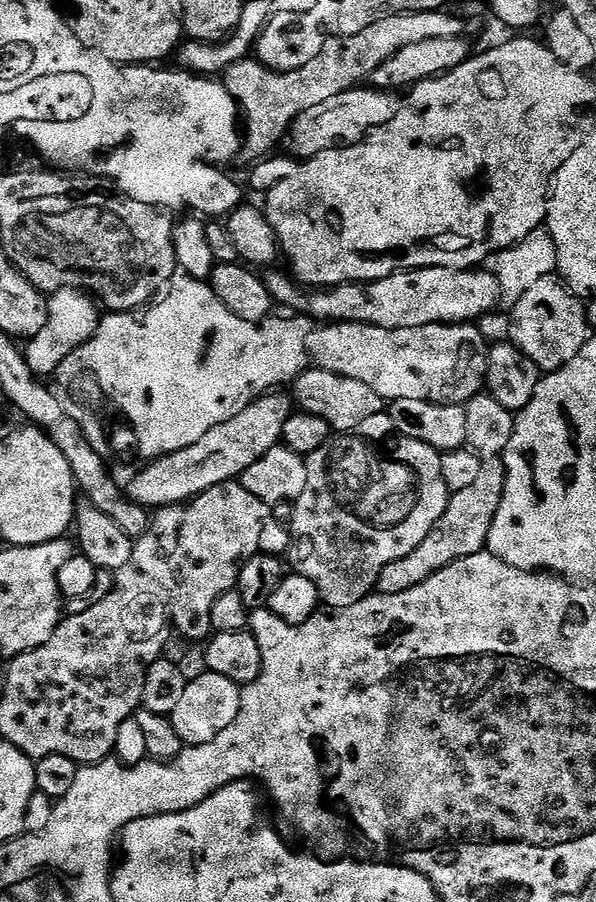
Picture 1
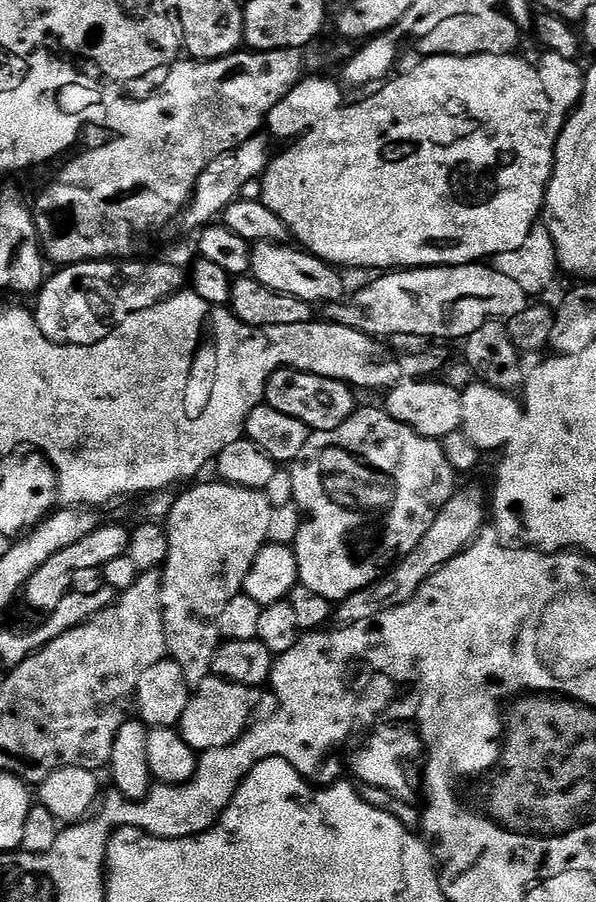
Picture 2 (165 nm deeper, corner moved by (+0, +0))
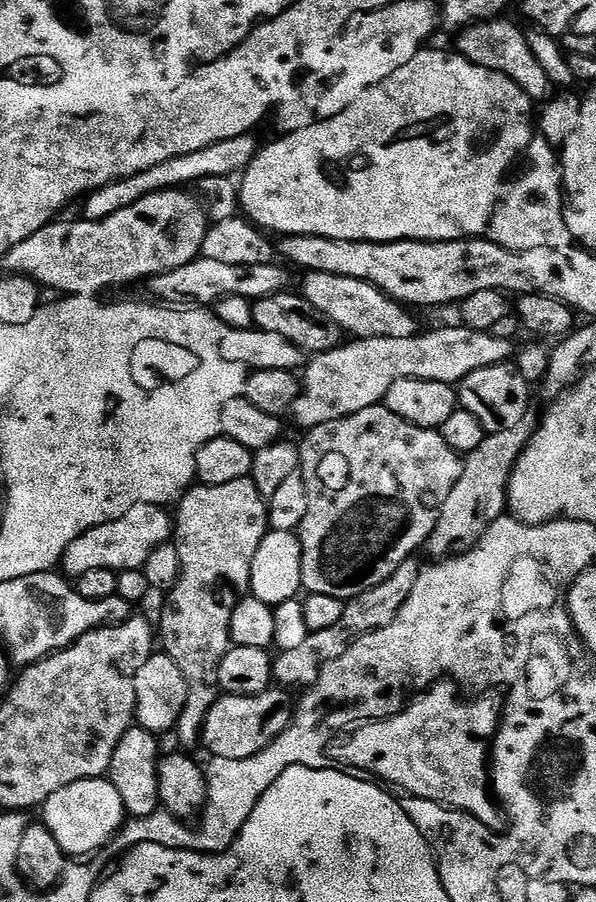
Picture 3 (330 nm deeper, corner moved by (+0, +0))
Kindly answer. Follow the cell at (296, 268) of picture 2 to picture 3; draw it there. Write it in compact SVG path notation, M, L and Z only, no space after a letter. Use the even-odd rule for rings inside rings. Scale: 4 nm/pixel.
M309 272L304 278L302 295L308 299L310 306L318 306L326 318L333 320L341 333L357 340L387 336L410 338L417 335L416 320L408 313L411 311L382 290L370 286L370 282L358 282L358 278L342 278L338 274L320 272Z

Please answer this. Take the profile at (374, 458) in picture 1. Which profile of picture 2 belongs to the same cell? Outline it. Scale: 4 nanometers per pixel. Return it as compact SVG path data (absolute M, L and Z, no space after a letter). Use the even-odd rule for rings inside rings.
M376 406L376 408L357 407L356 412L350 418L346 418L346 422L342 422L342 426L338 426L334 430L326 430L324 433L328 435L328 460L322 456L320 462L322 462L322 466L328 466L328 468L322 468L322 470L328 470L328 500L326 500L326 492L324 492L324 488L320 486L320 480L318 480L318 468L320 468L318 460L312 460L312 458L316 458L316 454L320 450L320 440L322 440L320 432L312 432L309 435L306 446L302 446L302 454L298 454L298 458L292 461L290 465L293 496L291 496L291 499L303 516L300 529L296 535L294 551L298 558L300 584L314 590L314 594L322 594L322 598L339 602L350 598L350 594L371 586L374 581L380 579L382 570L391 569L402 557L410 554L410 550L414 550L414 546L418 546L418 542L422 542L422 538L426 538L426 530L430 530L430 526L434 526L434 518L438 518L442 506L446 506L446 502L450 499L452 493L456 491L458 474L450 466L450 462L446 462L446 454L442 454L440 441L426 438L422 434L418 434L410 426L390 418L390 414L380 406Z

